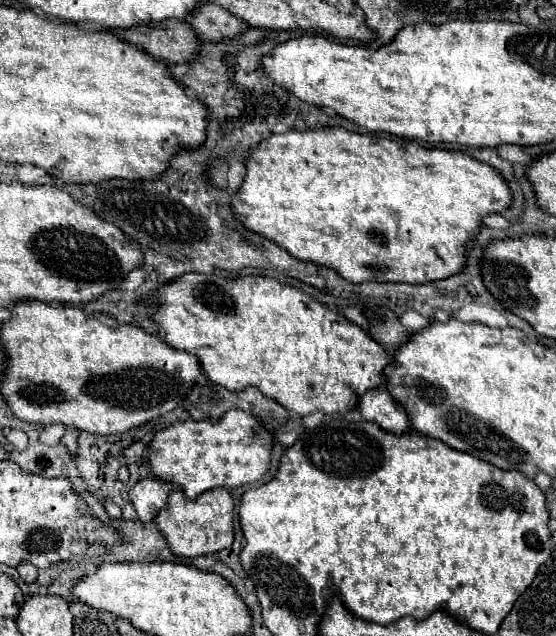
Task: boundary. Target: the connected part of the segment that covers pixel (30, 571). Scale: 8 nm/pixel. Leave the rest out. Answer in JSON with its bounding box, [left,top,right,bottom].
[18,563,38,583]

